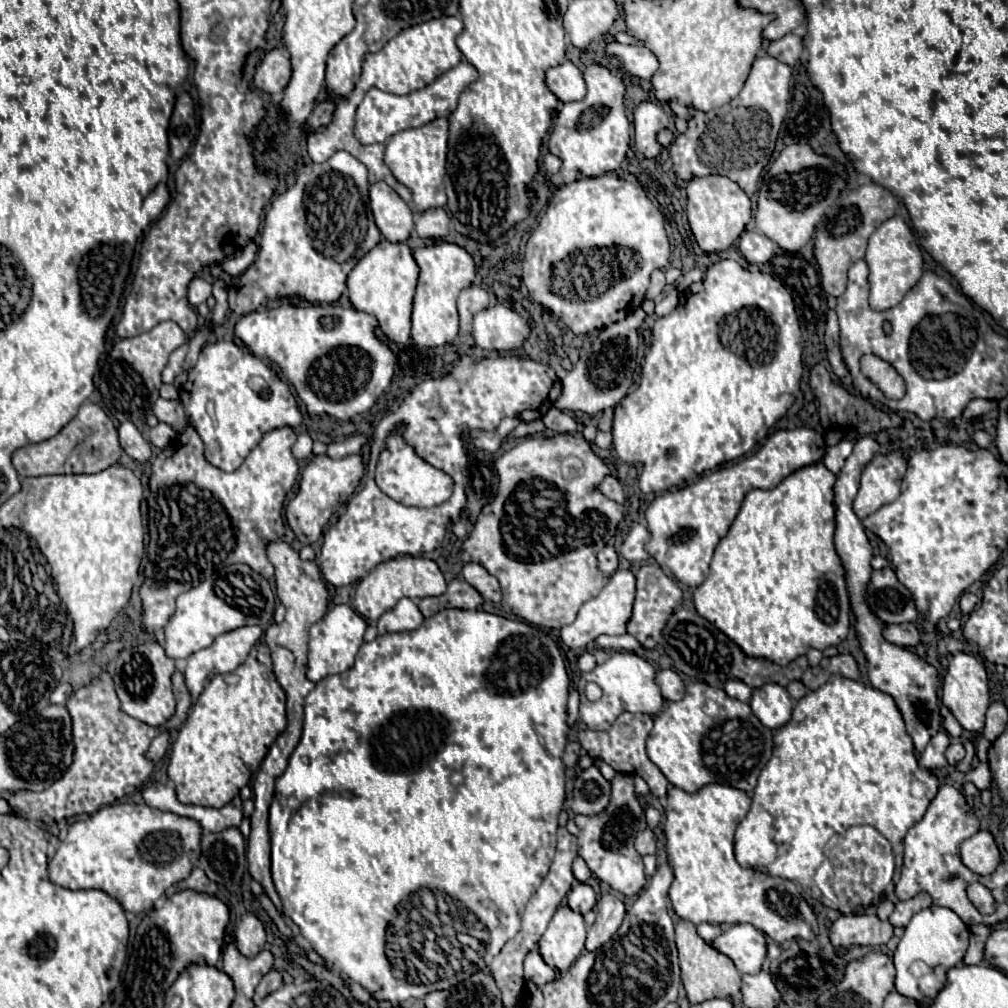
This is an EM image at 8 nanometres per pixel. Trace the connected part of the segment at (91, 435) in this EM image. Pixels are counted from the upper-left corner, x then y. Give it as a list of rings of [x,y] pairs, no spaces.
[[[83,403],[79,413],[51,439],[21,447],[13,453],[13,465],[21,477],[59,475],[59,473],[99,473],[115,465],[121,457],[117,429],[107,413],[95,403]]]

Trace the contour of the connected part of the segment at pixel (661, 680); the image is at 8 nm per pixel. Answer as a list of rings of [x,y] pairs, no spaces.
[[[659,669],[655,673],[655,683],[659,685],[661,689],[661,695],[667,699],[667,701],[675,701],[675,699],[681,699],[683,697],[683,679],[671,671],[671,669]]]

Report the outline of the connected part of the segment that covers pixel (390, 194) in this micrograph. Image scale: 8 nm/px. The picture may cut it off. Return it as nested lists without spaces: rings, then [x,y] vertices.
[[[383,181],[369,185],[369,199],[379,231],[393,243],[407,241],[413,231],[413,213],[409,205]]]

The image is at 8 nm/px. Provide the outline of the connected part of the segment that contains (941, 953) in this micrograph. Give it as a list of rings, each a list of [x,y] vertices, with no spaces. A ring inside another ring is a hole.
[[[931,905],[919,911],[917,915],[913,915],[911,923],[905,927],[905,933],[893,955],[893,963],[897,969],[895,989],[901,995],[915,999],[919,1003],[929,1001],[945,985],[947,967],[957,967],[963,963],[967,945],[969,945],[969,927],[951,909]],[[915,961],[925,963],[927,967],[915,967]]]

